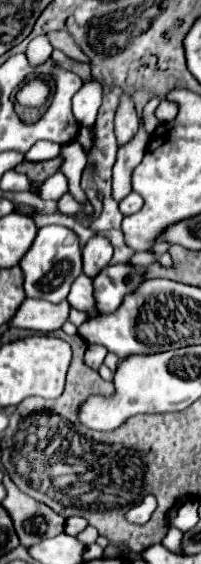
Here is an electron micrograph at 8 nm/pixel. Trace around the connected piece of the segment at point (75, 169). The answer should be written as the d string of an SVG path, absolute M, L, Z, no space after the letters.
M76 140L74 144L68 144L62 148L62 154L64 158L64 164L60 168L60 172L68 178L68 184L70 184L70 194L80 200L80 202L86 202L84 198L80 198L80 176L82 176L82 170L86 166L86 152L84 148L80 146L80 142Z

